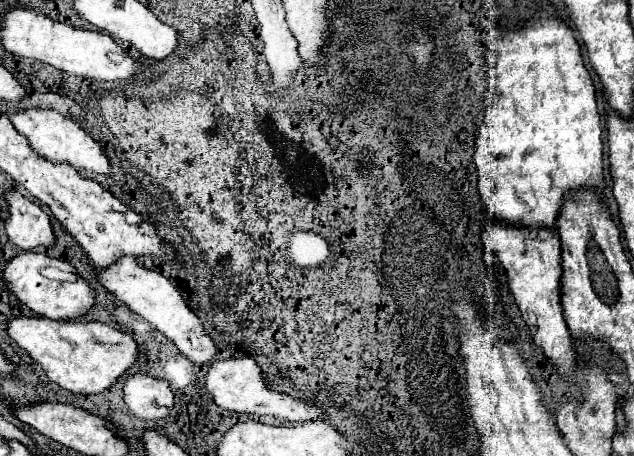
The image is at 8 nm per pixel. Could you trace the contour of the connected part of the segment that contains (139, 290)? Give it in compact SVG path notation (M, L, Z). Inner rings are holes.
M124 256L118 264L106 268L106 270L98 270L98 276L106 290L114 292L116 298L122 300L130 310L134 310L136 314L146 318L156 330L160 330L166 338L170 338L176 344L176 348L186 358L190 358L194 364L208 366L212 360L216 360L216 356L220 352L218 344L208 336L200 318L194 314L194 310L188 306L188 302L180 296L178 288L170 280L166 280L160 272L146 270L146 268L138 266L134 262L134 258Z

